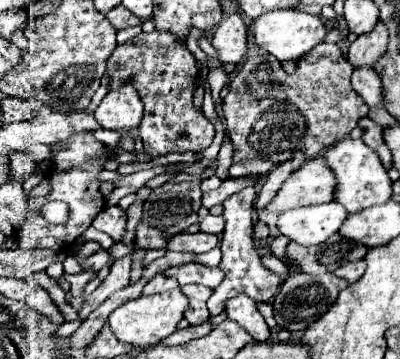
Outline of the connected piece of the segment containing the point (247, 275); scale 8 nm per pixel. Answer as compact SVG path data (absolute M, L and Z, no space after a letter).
M250 186L250 188L244 188L240 190L238 194L230 196L222 206L224 206L224 220L226 220L226 226L224 226L224 232L222 232L222 242L220 242L220 248L222 248L222 262L220 262L220 270L224 270L224 282L214 290L214 294L210 296L208 300L208 310L210 310L210 316L218 316L224 312L224 300L236 296L236 294L248 294L250 298L258 300L258 302L270 302L270 298L276 296L278 288L280 288L280 278L262 268L260 264L260 256L254 248L254 240L252 240L252 218L254 218L254 200L256 200L256 190Z

